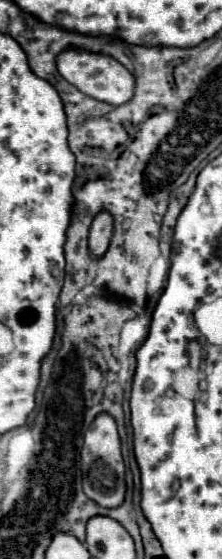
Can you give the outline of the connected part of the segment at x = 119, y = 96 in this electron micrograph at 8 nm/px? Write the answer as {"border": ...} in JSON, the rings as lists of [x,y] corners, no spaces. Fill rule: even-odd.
{"border":[[[66,49],[56,57],[56,65],[60,75],[72,83],[74,87],[78,87],[82,93],[98,99],[98,101],[106,101],[112,105],[122,105],[126,101],[130,101],[132,93],[134,93],[134,77],[130,75],[130,71],[120,65],[114,57],[110,55],[102,55],[102,53],[92,53],[86,49]]]}

